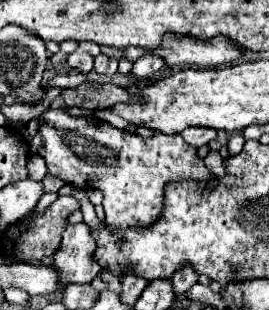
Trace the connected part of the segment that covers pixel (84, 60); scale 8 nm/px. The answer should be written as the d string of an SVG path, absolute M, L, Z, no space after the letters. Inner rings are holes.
M78 49L76 53L72 53L72 55L68 57L70 67L72 67L74 71L82 71L82 73L92 71L92 61L94 61L94 57L90 57L88 53L84 53L82 49Z

